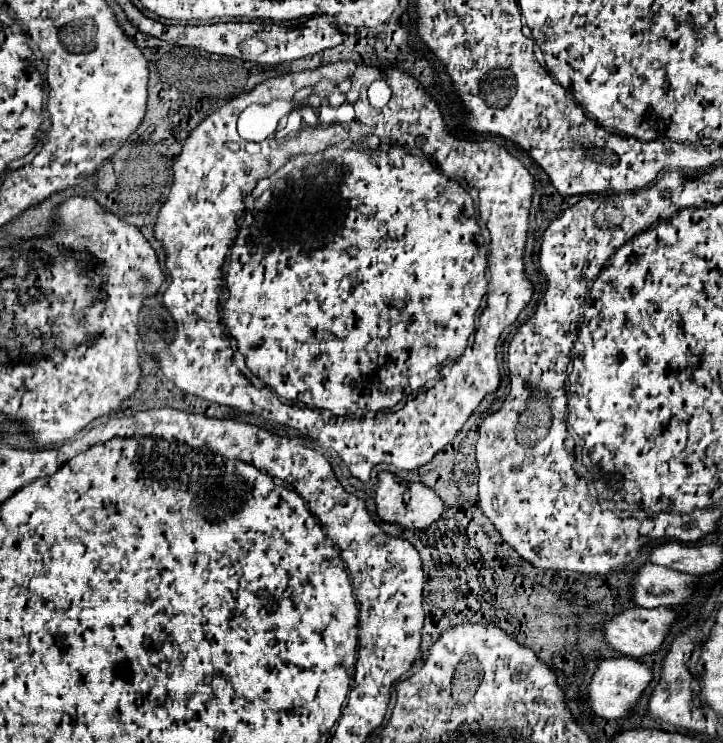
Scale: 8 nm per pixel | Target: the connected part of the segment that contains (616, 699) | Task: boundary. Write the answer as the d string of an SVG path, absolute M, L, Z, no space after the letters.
M627 656L603 660L593 674L593 682L589 686L589 700L587 702L597 716L603 716L607 720L629 718L651 680L653 680L653 670L639 660L633 660L633 658L627 658Z

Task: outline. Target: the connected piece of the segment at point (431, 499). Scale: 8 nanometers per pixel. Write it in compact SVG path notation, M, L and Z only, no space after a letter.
M391 472L379 474L375 502L377 502L379 518L383 522L399 526L401 530L425 530L431 524L435 524L439 518L443 518L443 512L445 512L445 502L431 488L427 488L421 482L415 482L415 484L405 482Z

